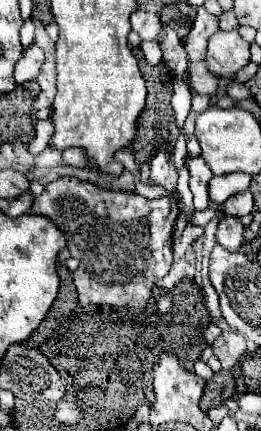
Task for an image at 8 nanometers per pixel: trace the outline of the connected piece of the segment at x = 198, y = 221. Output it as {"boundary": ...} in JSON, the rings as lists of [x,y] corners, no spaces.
{"boundary":[[[207,208],[205,211],[195,210],[192,217],[188,218],[187,221],[191,224],[204,227],[214,217],[218,219],[223,218],[222,210],[212,210],[210,208]]]}

